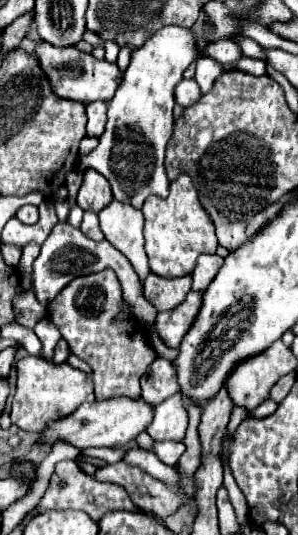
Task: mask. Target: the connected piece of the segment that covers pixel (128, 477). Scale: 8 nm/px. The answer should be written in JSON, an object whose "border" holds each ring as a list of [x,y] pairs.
{"border":[[[122,461],[100,467],[94,477],[98,481],[122,485],[128,491],[130,499],[144,513],[154,513],[162,519],[172,515],[182,505],[182,499],[168,487],[162,487],[158,479],[146,475],[144,471],[138,471],[138,467],[126,467],[126,463]]]}

